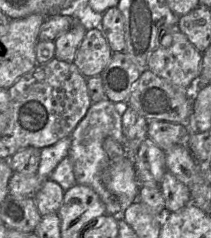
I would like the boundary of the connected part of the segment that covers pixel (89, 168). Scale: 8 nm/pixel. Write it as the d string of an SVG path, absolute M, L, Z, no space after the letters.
M104 99L91 104L85 116L72 131L69 156L72 159L75 180L77 184L92 188L105 204L106 213L121 216L122 209L115 196L106 188L102 181L102 172L111 161L103 148L103 141L107 137L116 137L116 141L124 144L122 131L122 106Z

